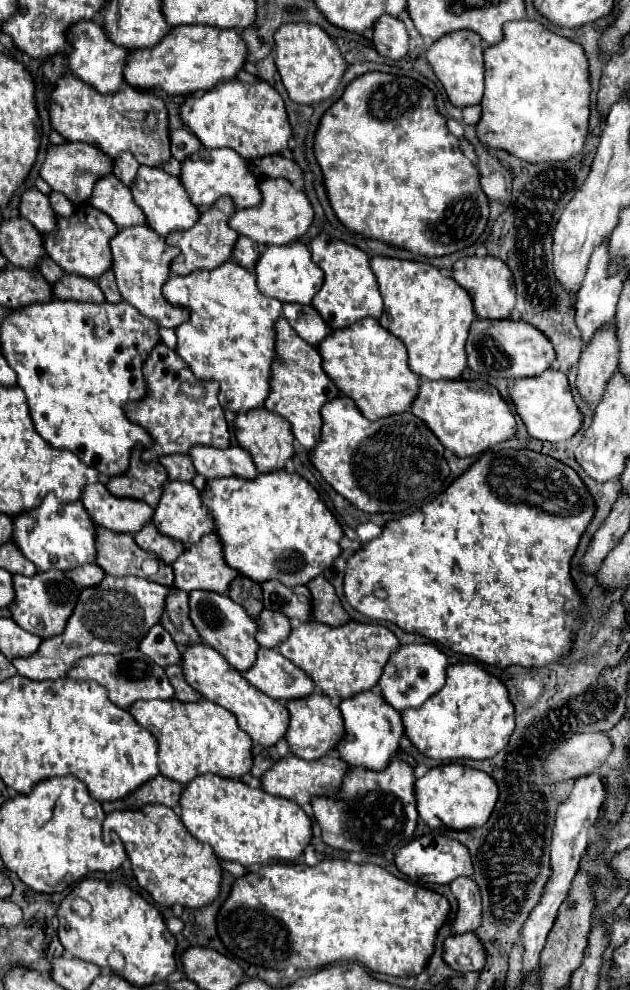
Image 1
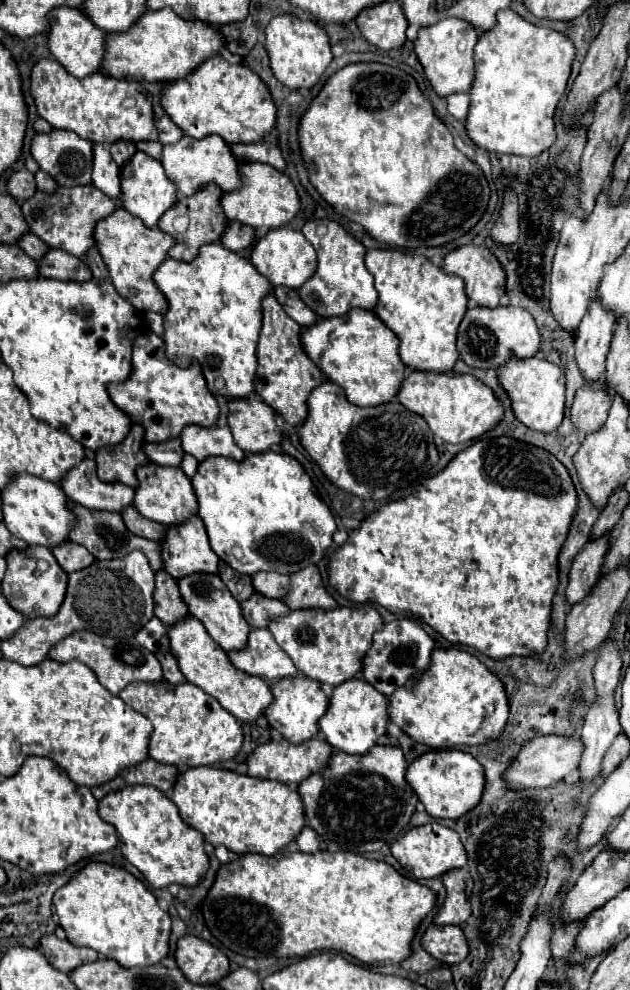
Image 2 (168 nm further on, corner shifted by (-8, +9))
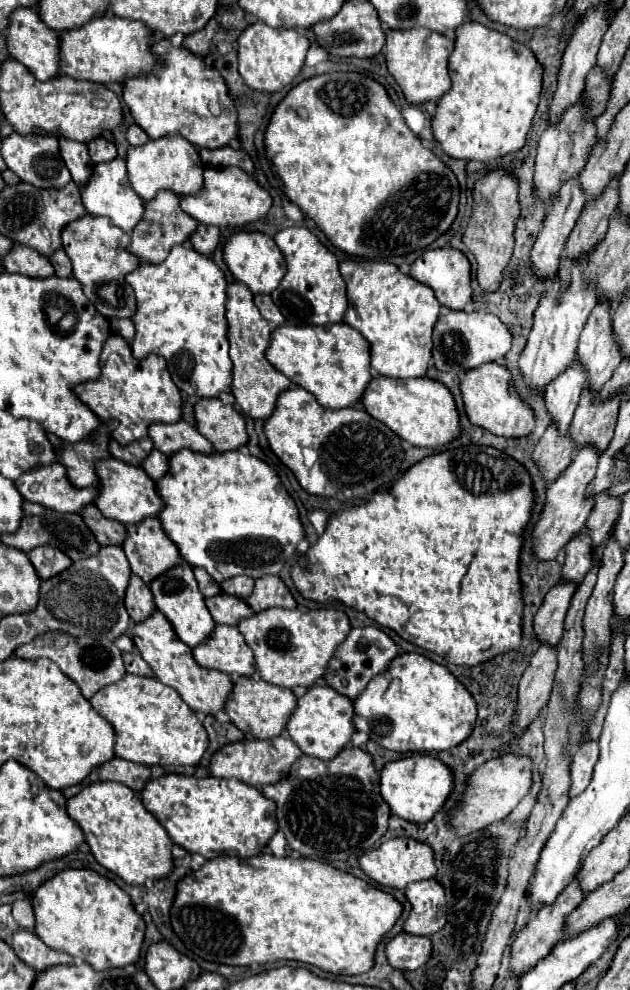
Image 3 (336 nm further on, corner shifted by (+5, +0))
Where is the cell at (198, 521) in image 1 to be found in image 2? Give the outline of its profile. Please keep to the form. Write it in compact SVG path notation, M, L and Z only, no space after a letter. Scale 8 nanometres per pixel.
M147 463L137 467L137 489L133 507L147 519L157 521L161 525L177 525L187 517L197 513L197 497L191 487L189 477L179 467L161 467L157 463Z

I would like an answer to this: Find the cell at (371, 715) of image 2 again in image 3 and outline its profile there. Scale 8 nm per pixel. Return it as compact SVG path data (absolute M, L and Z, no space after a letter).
M324 684L312 686L302 698L298 698L298 708L288 722L288 734L300 746L300 750L322 760L336 758L336 754L340 754L340 750L350 744L354 732L356 726L352 700L336 690L330 690L330 686Z

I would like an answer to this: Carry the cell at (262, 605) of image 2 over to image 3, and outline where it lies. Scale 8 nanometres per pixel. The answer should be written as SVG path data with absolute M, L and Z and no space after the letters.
M218 594L214 598L206 598L206 604L210 608L210 614L216 624L226 624L226 626L238 626L242 618L248 618L254 614L254 610L240 598L228 596L228 594Z

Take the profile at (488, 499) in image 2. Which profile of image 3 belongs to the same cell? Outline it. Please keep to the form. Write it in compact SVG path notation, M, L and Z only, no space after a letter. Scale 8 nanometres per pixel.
M468 446L458 450L440 452L436 456L428 456L422 462L414 464L404 476L386 492L372 496L366 504L344 510L342 514L334 514L328 520L326 532L318 538L318 542L308 550L308 558L312 566L308 566L308 582L296 582L300 594L308 600L316 602L342 602L358 612L364 612L368 618L378 622L380 626L392 628L404 640L444 656L450 664L476 666L494 656L516 650L522 644L522 614L524 614L524 596L522 596L522 580L520 580L520 554L524 546L524 530L532 520L534 508L534 486L532 476L524 464L514 460L512 456L496 450L492 446Z

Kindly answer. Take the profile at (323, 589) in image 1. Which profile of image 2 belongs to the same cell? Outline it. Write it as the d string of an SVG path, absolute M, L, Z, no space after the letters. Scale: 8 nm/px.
M309 565L297 573L289 575L289 595L285 595L281 601L289 605L289 609L333 609L337 607L335 599L325 589L319 569L315 565Z

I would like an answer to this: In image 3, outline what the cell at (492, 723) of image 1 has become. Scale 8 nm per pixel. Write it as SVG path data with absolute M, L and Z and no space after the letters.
M400 654L388 674L380 674L354 700L356 728L394 752L442 752L462 744L476 724L476 700L442 664L424 654Z

